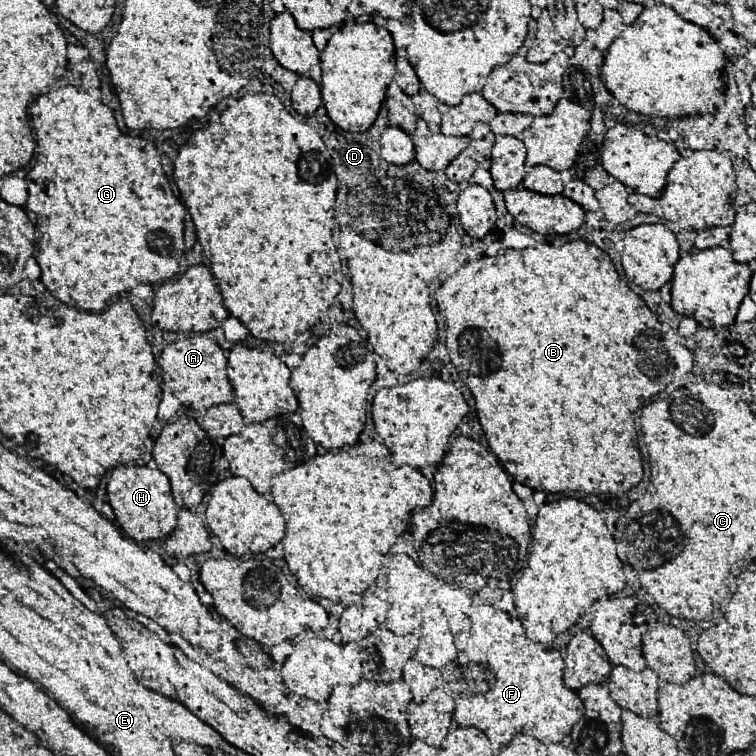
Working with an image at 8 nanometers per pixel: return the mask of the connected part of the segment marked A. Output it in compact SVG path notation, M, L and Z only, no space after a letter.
M189 333L187 337L171 343L161 353L161 367L167 375L165 387L185 405L195 409L207 409L219 403L231 403L235 399L231 383L227 379L227 359L223 349L209 337Z

